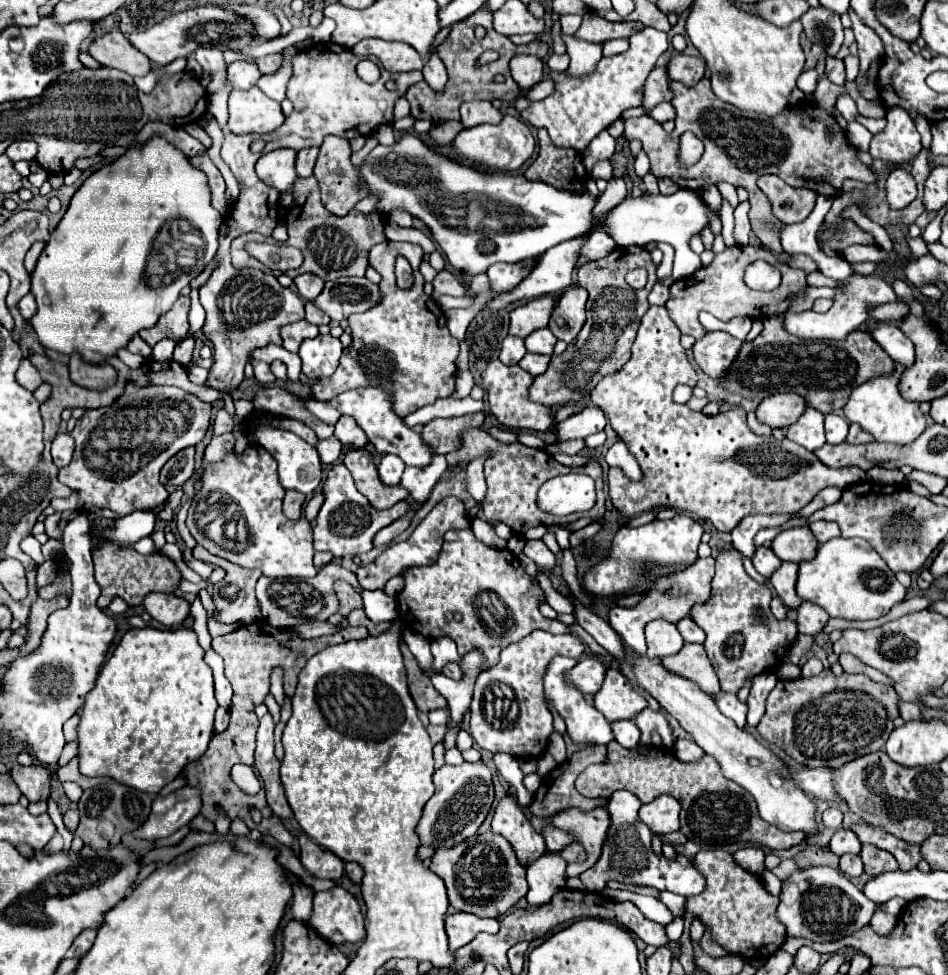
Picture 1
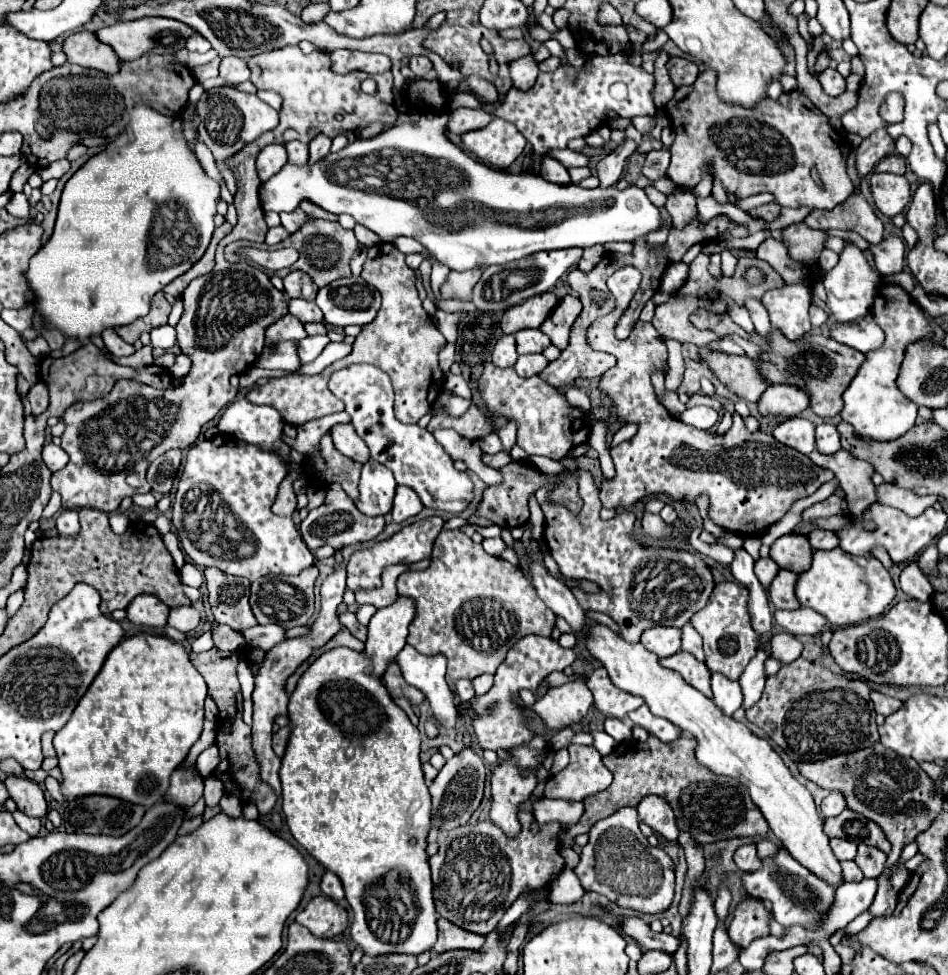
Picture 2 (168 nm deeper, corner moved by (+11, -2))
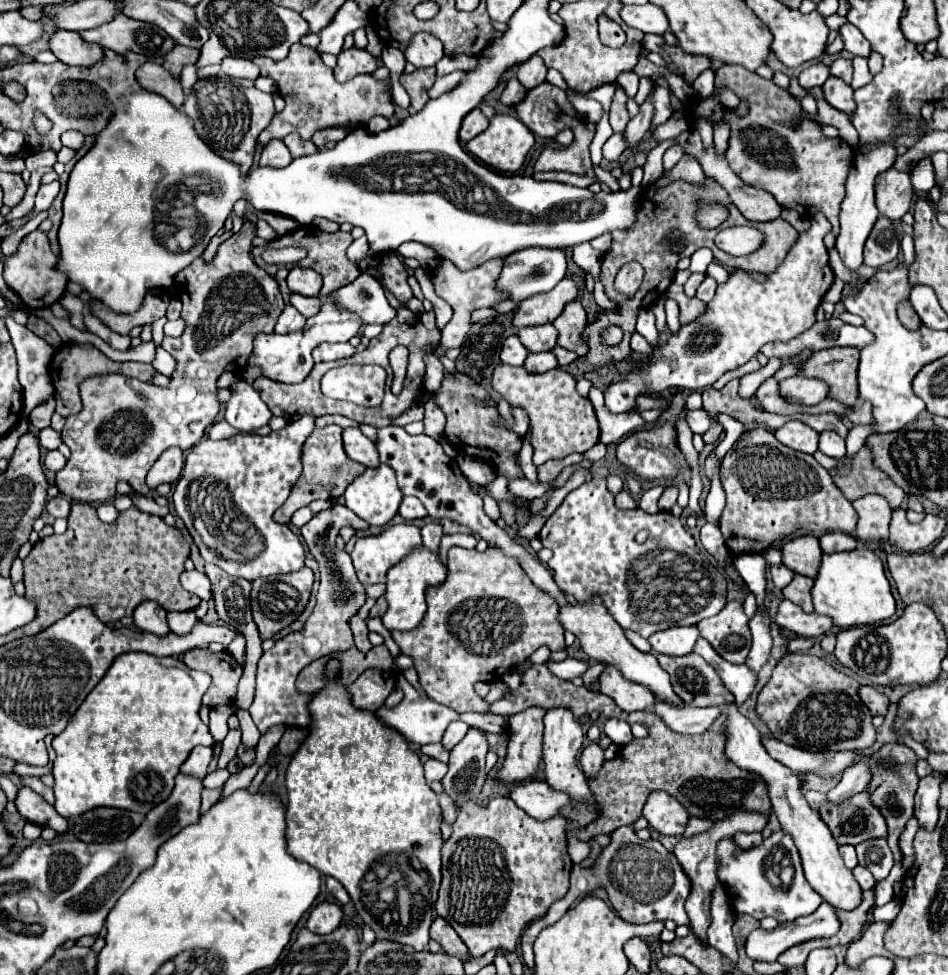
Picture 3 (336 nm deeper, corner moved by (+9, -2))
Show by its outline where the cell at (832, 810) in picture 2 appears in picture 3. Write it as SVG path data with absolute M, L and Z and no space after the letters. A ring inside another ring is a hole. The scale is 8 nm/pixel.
M865 759L865 761L851 765L849 769L845 769L841 781L827 793L827 799L829 801L845 801L845 799L853 797L855 793L865 791L869 781L871 781L871 769Z

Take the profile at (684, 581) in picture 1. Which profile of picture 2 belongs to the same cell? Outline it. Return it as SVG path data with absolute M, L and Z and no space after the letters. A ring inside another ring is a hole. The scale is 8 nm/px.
M579 471L579 493L583 497L583 511L573 517L565 507L547 503L549 487L541 491L541 509L545 513L543 541L567 579L589 579L601 587L601 593L587 595L573 589L575 597L585 609L601 611L619 625L619 637L627 643L637 643L649 625L683 627L693 613L703 609L713 589L713 575L699 555L677 549L643 547L633 539L635 515L623 511L609 521L599 519L601 501L599 489L587 471Z

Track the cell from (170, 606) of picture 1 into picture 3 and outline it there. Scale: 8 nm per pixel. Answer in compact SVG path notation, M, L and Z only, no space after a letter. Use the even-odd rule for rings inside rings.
M143 601L133 613L133 621L135 621L137 629L141 629L145 633L153 633L157 637L163 637L169 633L167 611L161 605L157 605L155 601Z

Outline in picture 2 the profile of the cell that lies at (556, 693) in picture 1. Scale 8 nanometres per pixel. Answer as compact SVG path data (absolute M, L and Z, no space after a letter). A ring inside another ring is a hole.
M593 731L593 741L595 741L595 747L601 755L607 755L613 751L615 747L615 741L613 737L609 737L605 731Z

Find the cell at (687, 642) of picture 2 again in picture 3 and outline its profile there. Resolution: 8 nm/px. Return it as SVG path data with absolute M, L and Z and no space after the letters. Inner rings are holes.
M705 639L697 641L695 653L699 653L721 675L725 687L729 687L729 691L733 691L737 705L741 705L753 693L753 689L757 685L757 673L751 671L745 663L733 665L733 663L725 661L721 655L717 655L713 651L713 647Z

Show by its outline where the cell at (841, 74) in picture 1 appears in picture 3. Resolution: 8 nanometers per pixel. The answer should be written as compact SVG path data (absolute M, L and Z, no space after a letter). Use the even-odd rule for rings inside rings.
M829 77L829 81L825 81L825 85L823 85L823 97L837 111L843 111L847 115L853 115L855 113L853 89L847 83L837 81L835 77Z

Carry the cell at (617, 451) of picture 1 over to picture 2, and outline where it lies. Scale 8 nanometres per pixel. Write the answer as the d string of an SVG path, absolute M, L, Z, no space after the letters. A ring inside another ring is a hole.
M629 424L621 427L613 436L611 447L613 448L625 440L631 439L637 431L637 425Z

